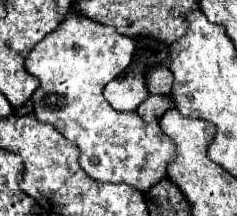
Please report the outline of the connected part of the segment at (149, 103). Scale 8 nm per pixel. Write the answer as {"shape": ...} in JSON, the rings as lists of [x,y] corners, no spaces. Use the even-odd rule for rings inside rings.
{"shape":[[[148,96],[140,106],[138,106],[138,114],[152,122],[154,118],[160,118],[168,108],[174,108],[174,102],[172,98],[166,98],[166,96]]]}

